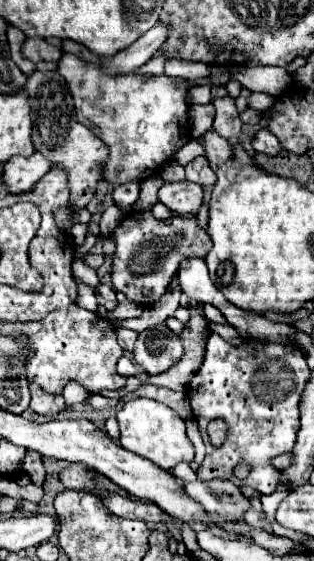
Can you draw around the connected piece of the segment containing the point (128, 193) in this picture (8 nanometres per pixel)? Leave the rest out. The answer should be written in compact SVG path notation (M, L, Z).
M130 182L115 187L113 191L113 200L115 205L123 212L133 206L139 197L140 186L138 182Z

